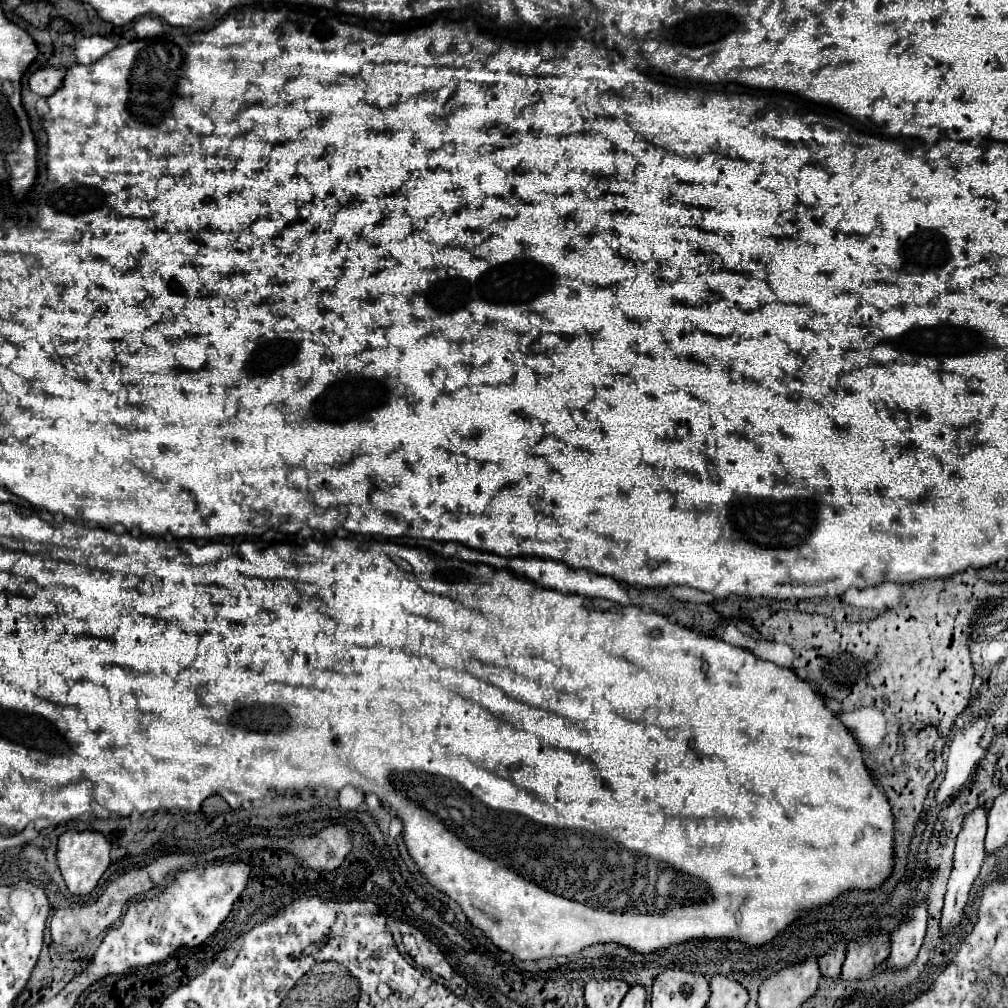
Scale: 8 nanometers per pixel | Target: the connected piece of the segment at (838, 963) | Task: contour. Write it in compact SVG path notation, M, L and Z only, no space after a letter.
M838 944L834 952L828 952L818 960L822 976L824 978L838 978L840 970L842 970L842 962L844 962L844 944Z

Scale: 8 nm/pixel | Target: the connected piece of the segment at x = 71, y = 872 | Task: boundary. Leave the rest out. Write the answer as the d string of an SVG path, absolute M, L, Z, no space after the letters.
M70 830L58 838L56 858L68 890L76 896L86 896L96 888L98 880L110 866L110 842L104 838L104 834L98 834L92 830L84 830L84 832Z

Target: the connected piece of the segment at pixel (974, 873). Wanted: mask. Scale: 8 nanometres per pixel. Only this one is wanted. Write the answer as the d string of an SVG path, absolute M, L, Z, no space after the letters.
M978 808L972 814L966 816L962 832L958 834L958 842L956 842L956 852L954 852L954 868L948 880L948 892L944 896L944 908L942 908L942 918L940 918L940 930L942 934L950 932L952 928L956 928L964 916L964 908L970 896L970 888L974 884L974 880L978 878L978 872L982 868L984 862L984 836L986 836L986 810Z

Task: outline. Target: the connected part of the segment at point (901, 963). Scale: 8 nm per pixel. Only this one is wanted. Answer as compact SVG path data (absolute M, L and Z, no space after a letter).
M920 904L914 910L912 918L908 922L902 922L892 934L892 952L886 960L892 970L904 970L916 960L926 934L926 918L926 906Z

